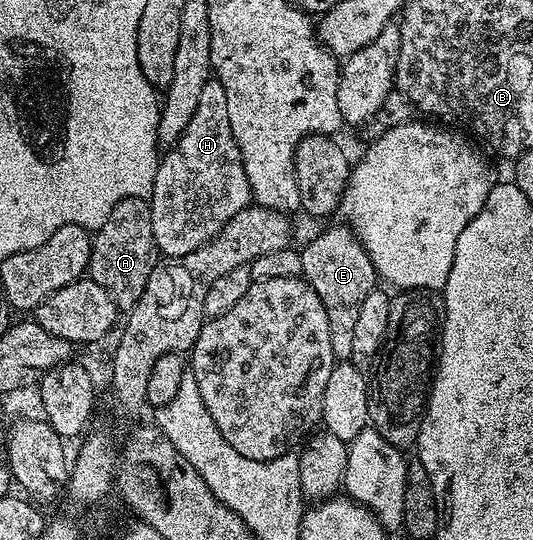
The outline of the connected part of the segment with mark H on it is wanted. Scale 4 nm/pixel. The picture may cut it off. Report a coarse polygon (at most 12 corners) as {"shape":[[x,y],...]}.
{"shape":[[216,78],[160,157],[158,253],[191,254],[253,199]]}

